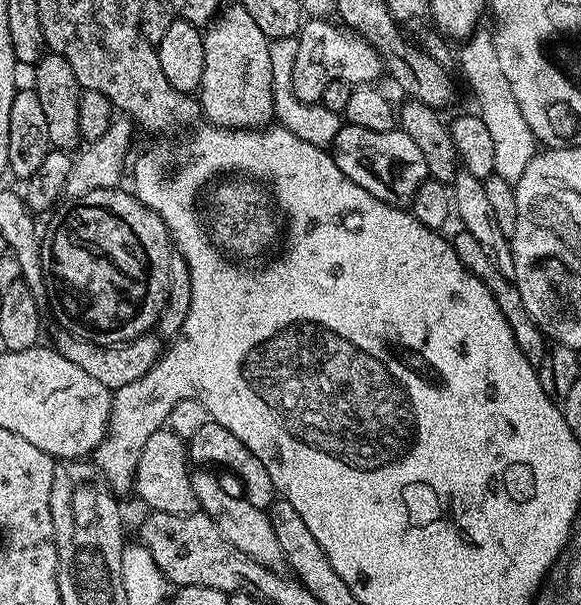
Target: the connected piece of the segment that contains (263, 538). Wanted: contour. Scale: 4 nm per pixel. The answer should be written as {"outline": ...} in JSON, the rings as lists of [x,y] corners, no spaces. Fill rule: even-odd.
{"outline":[[[208,469],[201,470],[201,475],[193,482],[192,488],[196,494],[196,502],[199,510],[208,515],[222,529],[222,537],[234,545],[234,549],[242,549],[246,557],[254,557],[262,565],[273,569],[280,569],[285,566],[282,548],[278,545],[278,537],[274,537],[274,529],[268,520],[268,512],[250,505],[250,501],[239,494],[231,495],[218,480],[213,472]]]}

